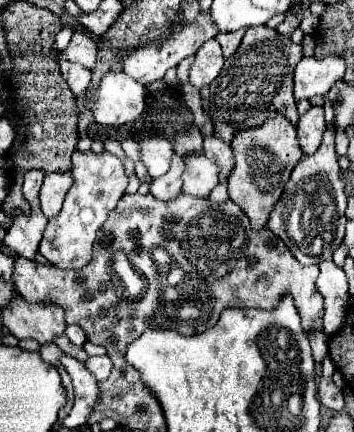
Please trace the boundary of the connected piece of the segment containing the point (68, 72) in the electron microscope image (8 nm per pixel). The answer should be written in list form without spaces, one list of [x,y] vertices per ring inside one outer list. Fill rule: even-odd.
[[[60,61],[60,71],[62,71],[62,75],[64,75],[64,79],[70,85],[74,95],[80,95],[90,83],[90,71],[78,63]]]

